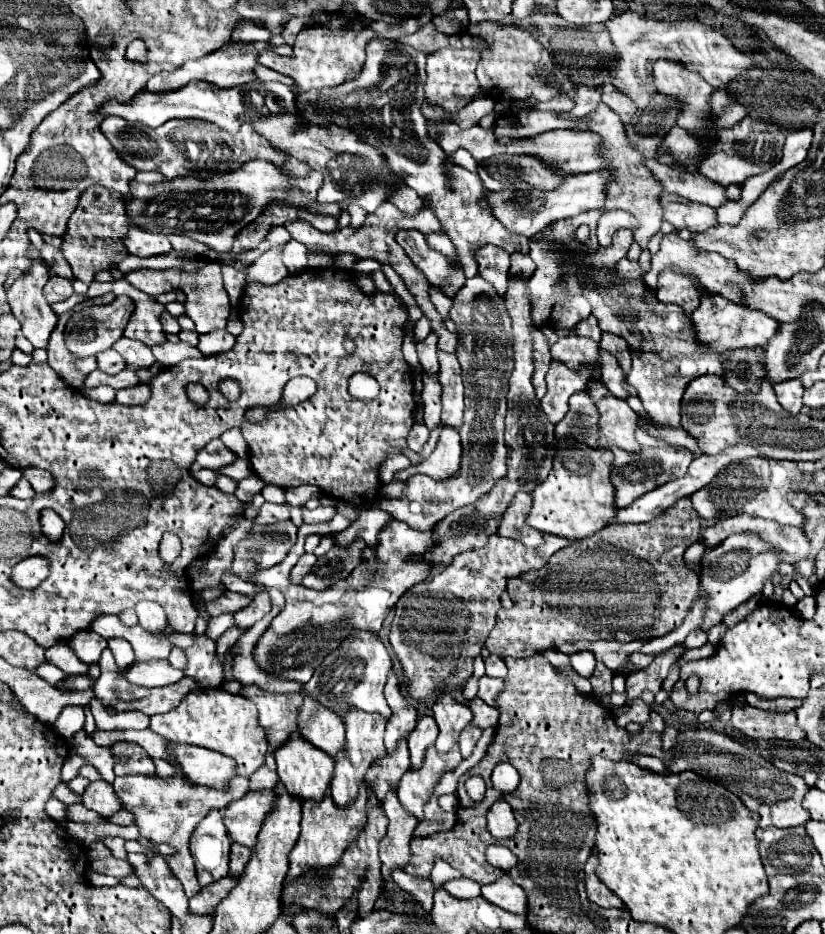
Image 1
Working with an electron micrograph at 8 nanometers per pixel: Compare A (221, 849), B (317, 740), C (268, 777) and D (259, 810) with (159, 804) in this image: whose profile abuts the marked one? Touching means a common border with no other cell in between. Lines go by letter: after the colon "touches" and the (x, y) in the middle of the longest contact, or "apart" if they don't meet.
A: touches (192, 854)
B: apart
C: touches (248, 784)
D: touches (236, 799)

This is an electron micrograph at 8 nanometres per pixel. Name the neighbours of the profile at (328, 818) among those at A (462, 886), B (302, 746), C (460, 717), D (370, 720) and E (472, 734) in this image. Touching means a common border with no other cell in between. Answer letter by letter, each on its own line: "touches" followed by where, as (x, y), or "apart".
A: apart
B: touches (316, 799)
C: apart
D: touches (347, 803)
E: apart

